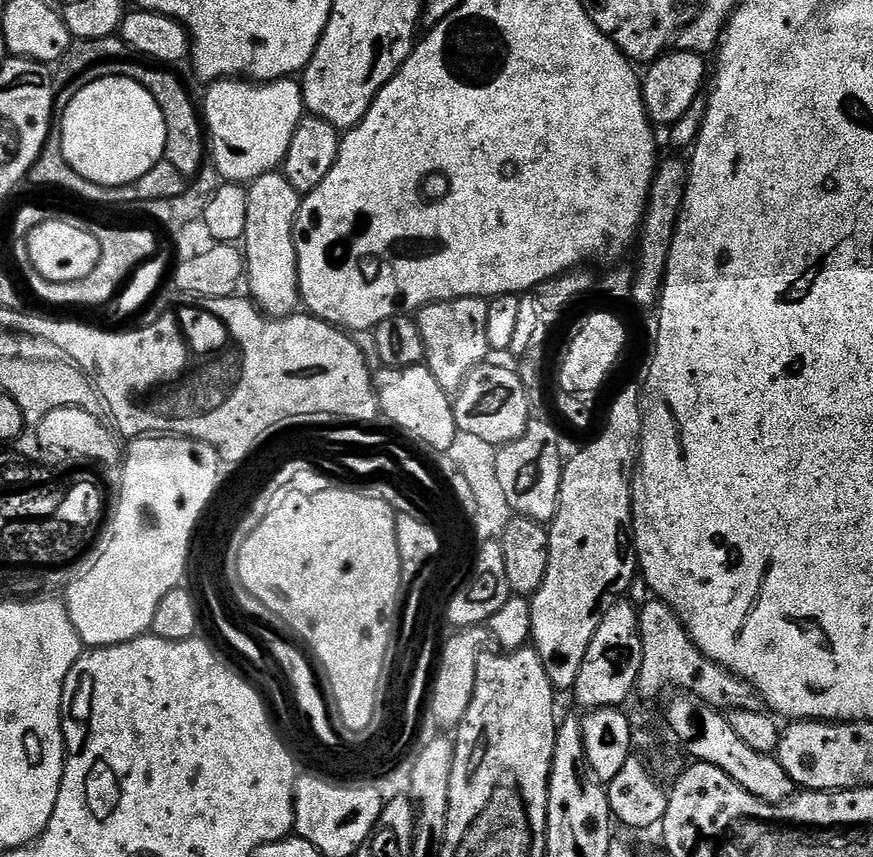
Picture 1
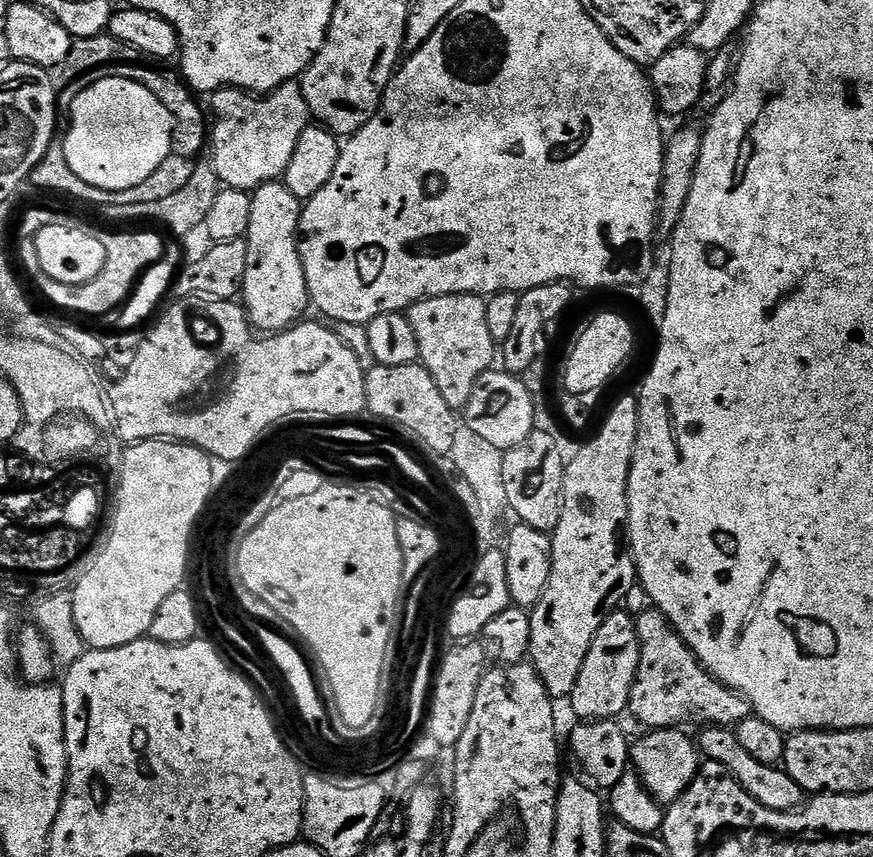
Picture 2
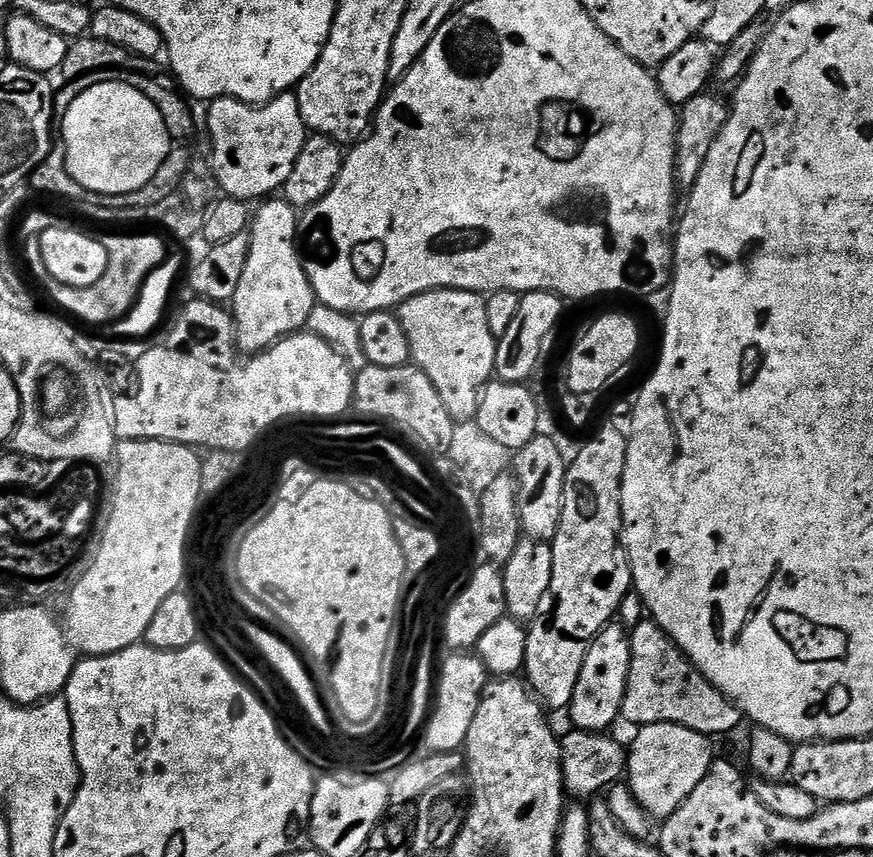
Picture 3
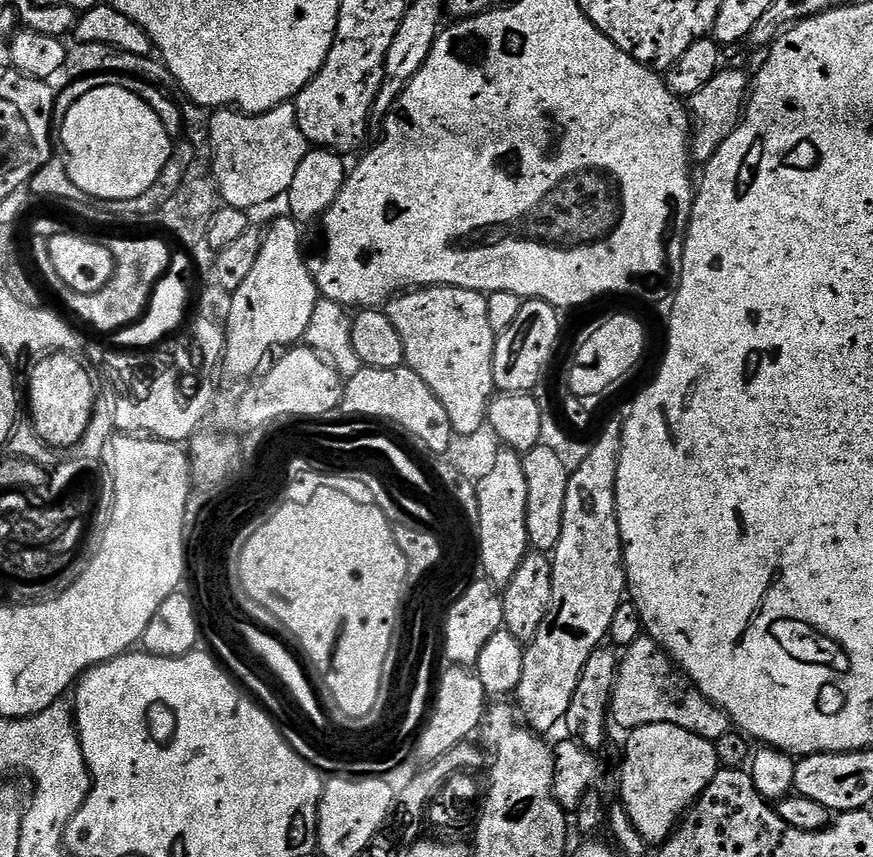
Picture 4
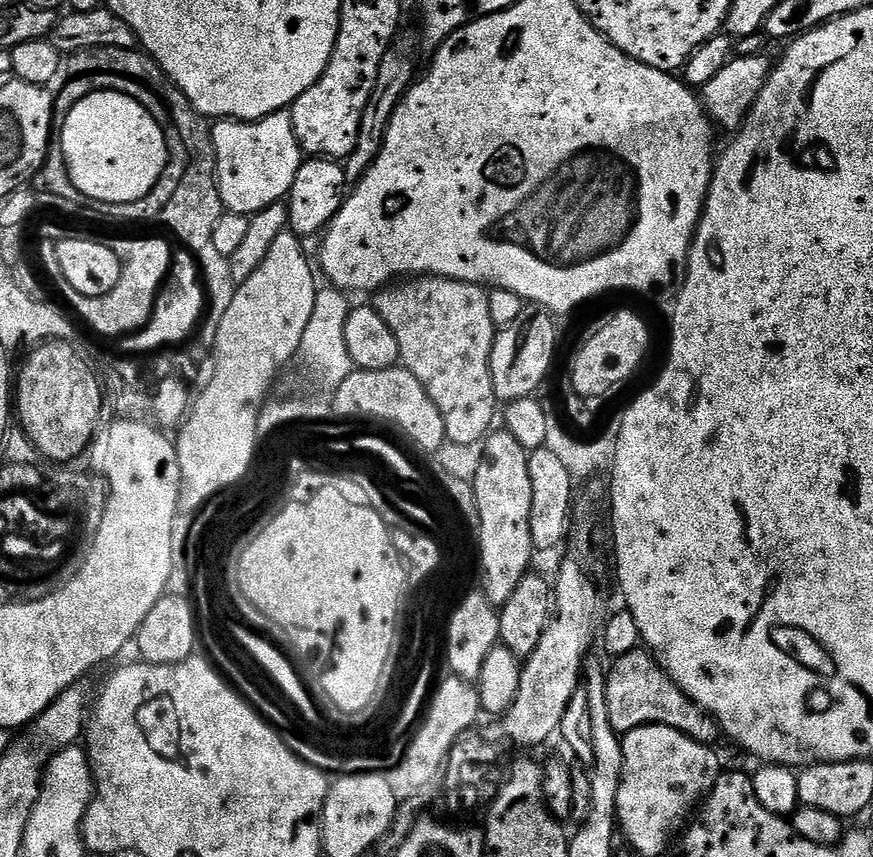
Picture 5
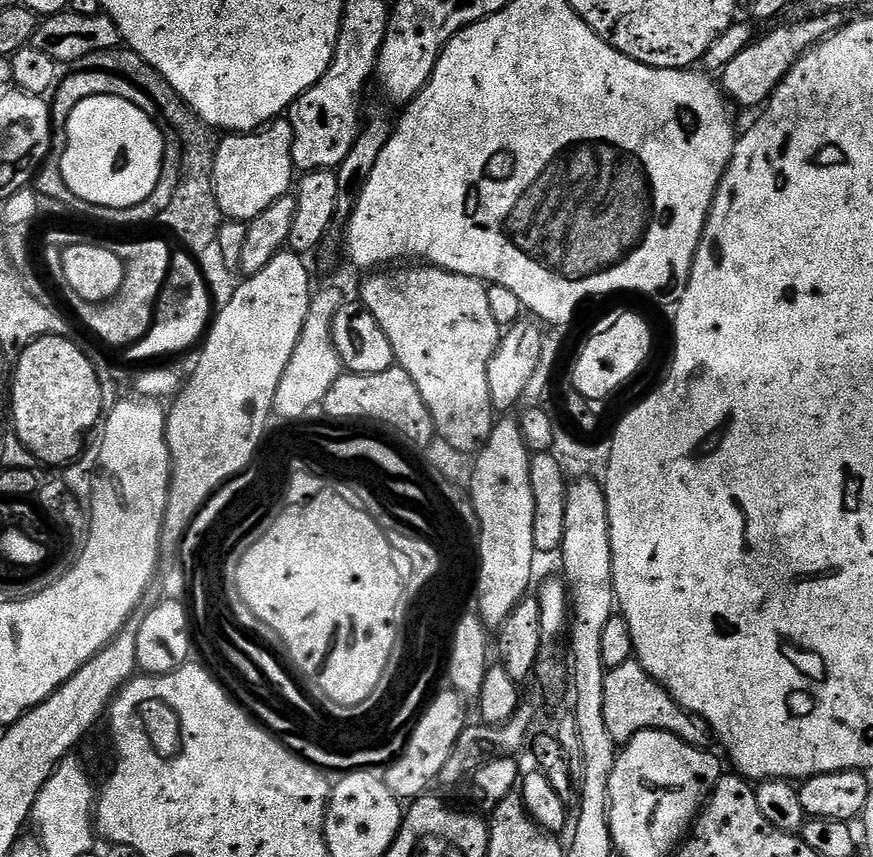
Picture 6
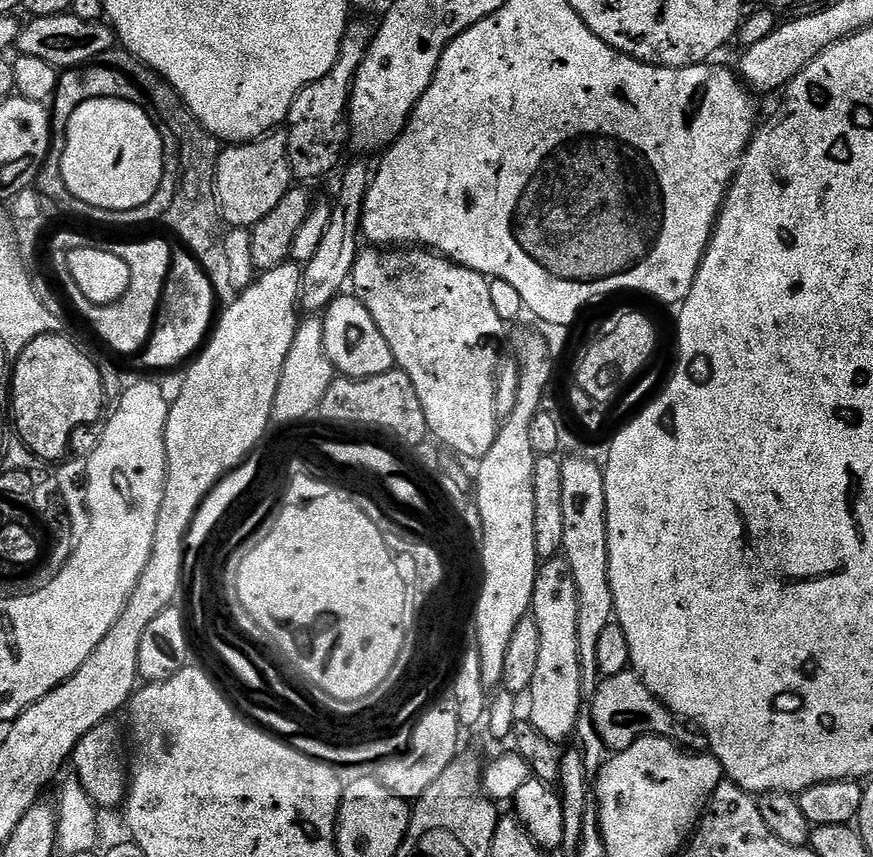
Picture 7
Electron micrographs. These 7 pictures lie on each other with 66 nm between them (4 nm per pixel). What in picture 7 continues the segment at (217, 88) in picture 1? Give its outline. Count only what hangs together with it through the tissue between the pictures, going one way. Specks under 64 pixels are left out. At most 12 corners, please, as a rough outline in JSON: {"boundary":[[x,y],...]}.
{"boundary":[[288,138],[225,147],[216,163],[223,223],[251,229],[293,184]]}

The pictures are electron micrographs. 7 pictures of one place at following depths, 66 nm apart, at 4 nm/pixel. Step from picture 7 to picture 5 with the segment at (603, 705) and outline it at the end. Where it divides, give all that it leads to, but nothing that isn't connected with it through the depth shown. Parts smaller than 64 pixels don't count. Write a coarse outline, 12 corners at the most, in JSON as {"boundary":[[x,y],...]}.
{"boundary":[[647,647],[615,657],[606,714],[623,734],[670,726],[712,746],[722,733]]}

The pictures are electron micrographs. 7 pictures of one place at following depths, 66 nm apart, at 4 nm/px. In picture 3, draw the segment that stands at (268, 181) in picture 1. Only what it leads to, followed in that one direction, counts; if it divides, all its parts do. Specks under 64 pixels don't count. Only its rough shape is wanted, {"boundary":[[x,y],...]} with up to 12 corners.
{"boundary":[[268,198],[230,301],[236,347],[255,354],[303,329],[318,304],[298,212]]}

